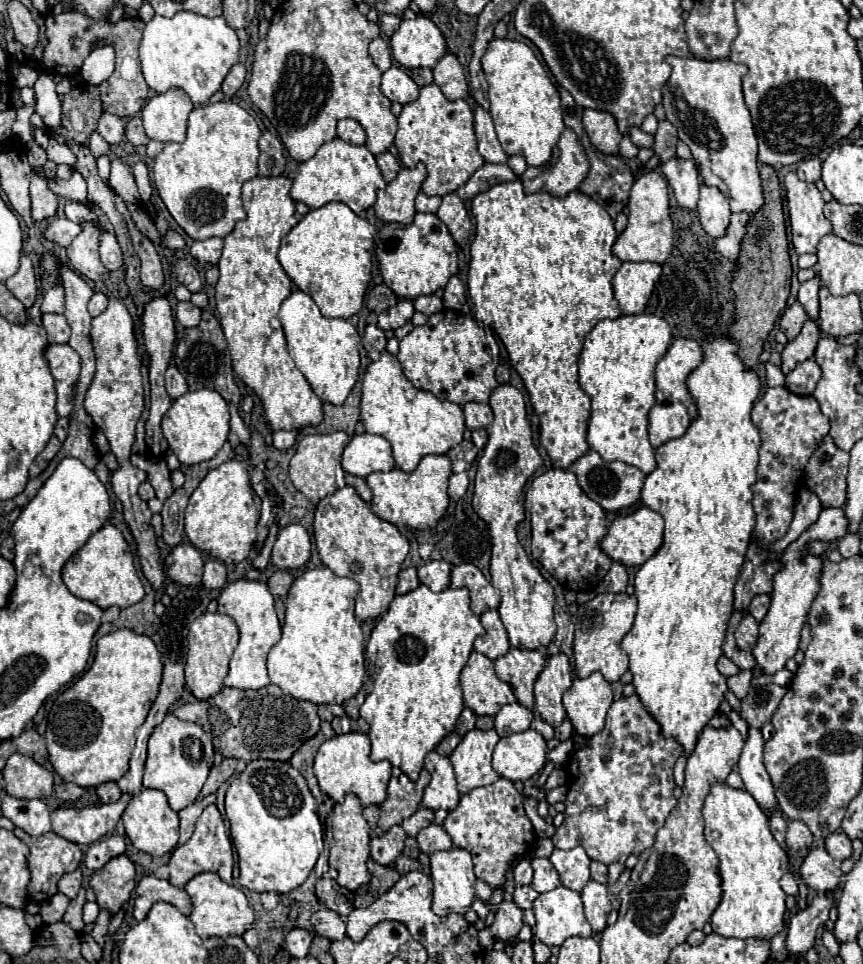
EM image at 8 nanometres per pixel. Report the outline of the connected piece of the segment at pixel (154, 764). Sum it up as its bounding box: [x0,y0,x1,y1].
[144,714,214,812]

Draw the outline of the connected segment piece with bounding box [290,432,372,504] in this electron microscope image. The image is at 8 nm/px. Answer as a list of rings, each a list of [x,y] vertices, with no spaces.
[[[346,432],[308,434],[308,436],[304,436],[300,440],[300,444],[296,448],[296,454],[290,460],[290,480],[312,504],[318,504],[324,496],[336,492],[336,490],[344,487],[346,484],[354,486],[364,502],[372,500],[372,492],[370,492],[366,480],[358,478],[358,476],[352,476],[352,474],[346,474],[341,466],[342,453],[344,446],[348,444],[348,440],[350,440],[350,436]]]

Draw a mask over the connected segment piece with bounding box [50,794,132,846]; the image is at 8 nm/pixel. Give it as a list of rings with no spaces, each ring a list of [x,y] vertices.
[[[122,794],[122,798],[114,804],[88,806],[82,810],[58,808],[50,815],[52,830],[58,836],[76,842],[80,846],[94,844],[116,826],[130,798],[132,794]]]

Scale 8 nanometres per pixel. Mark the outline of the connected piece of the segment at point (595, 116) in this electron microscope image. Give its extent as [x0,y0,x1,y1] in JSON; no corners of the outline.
[584,110,622,156]

